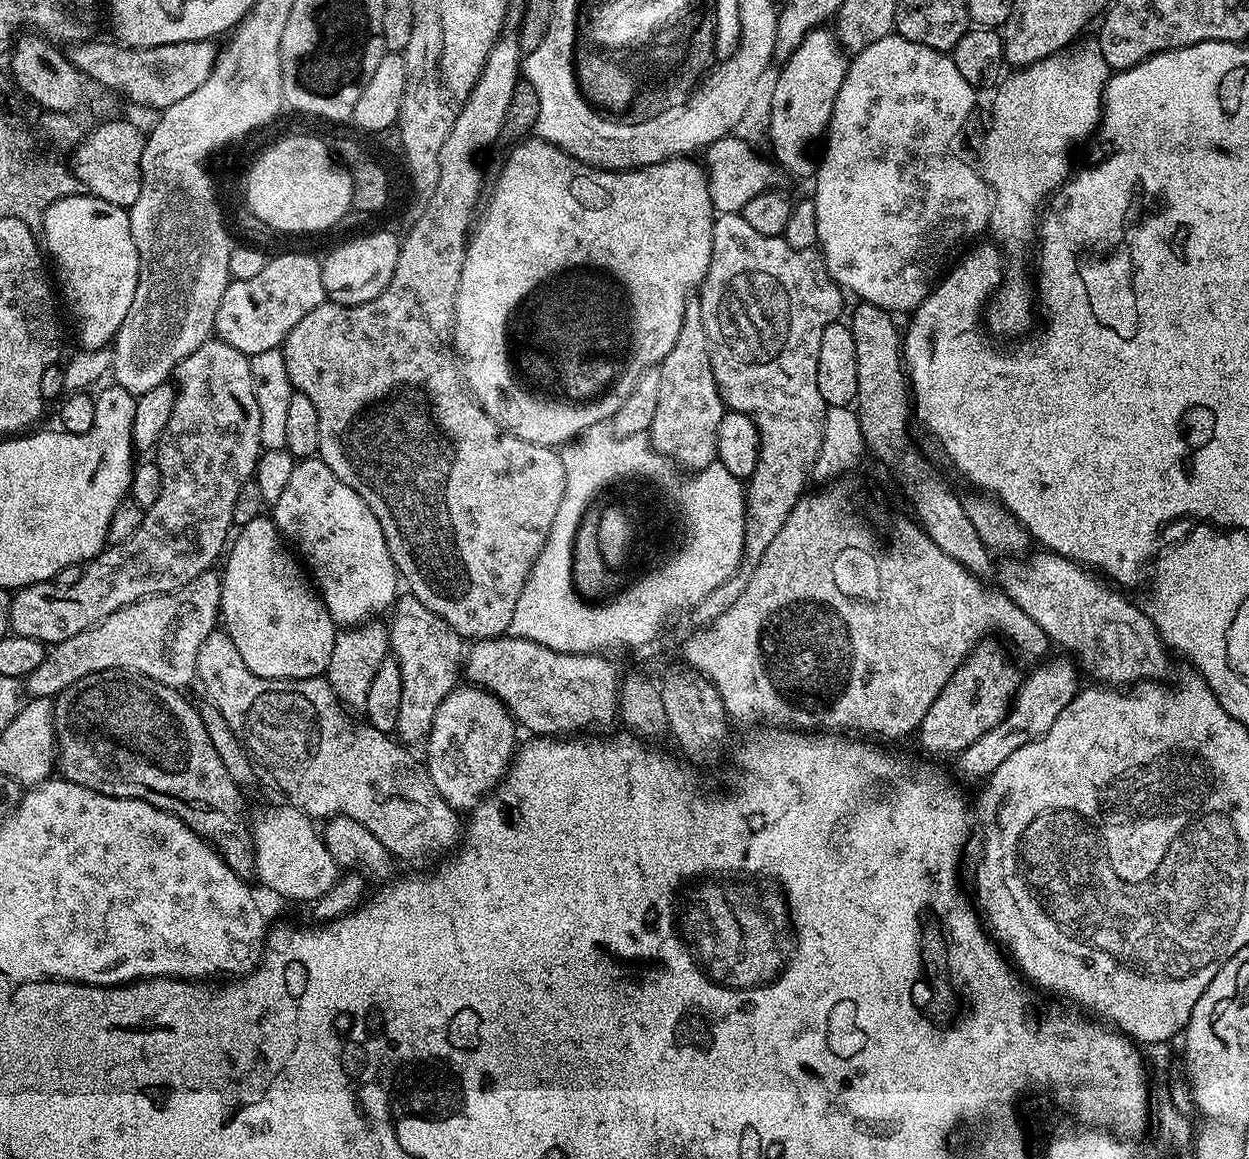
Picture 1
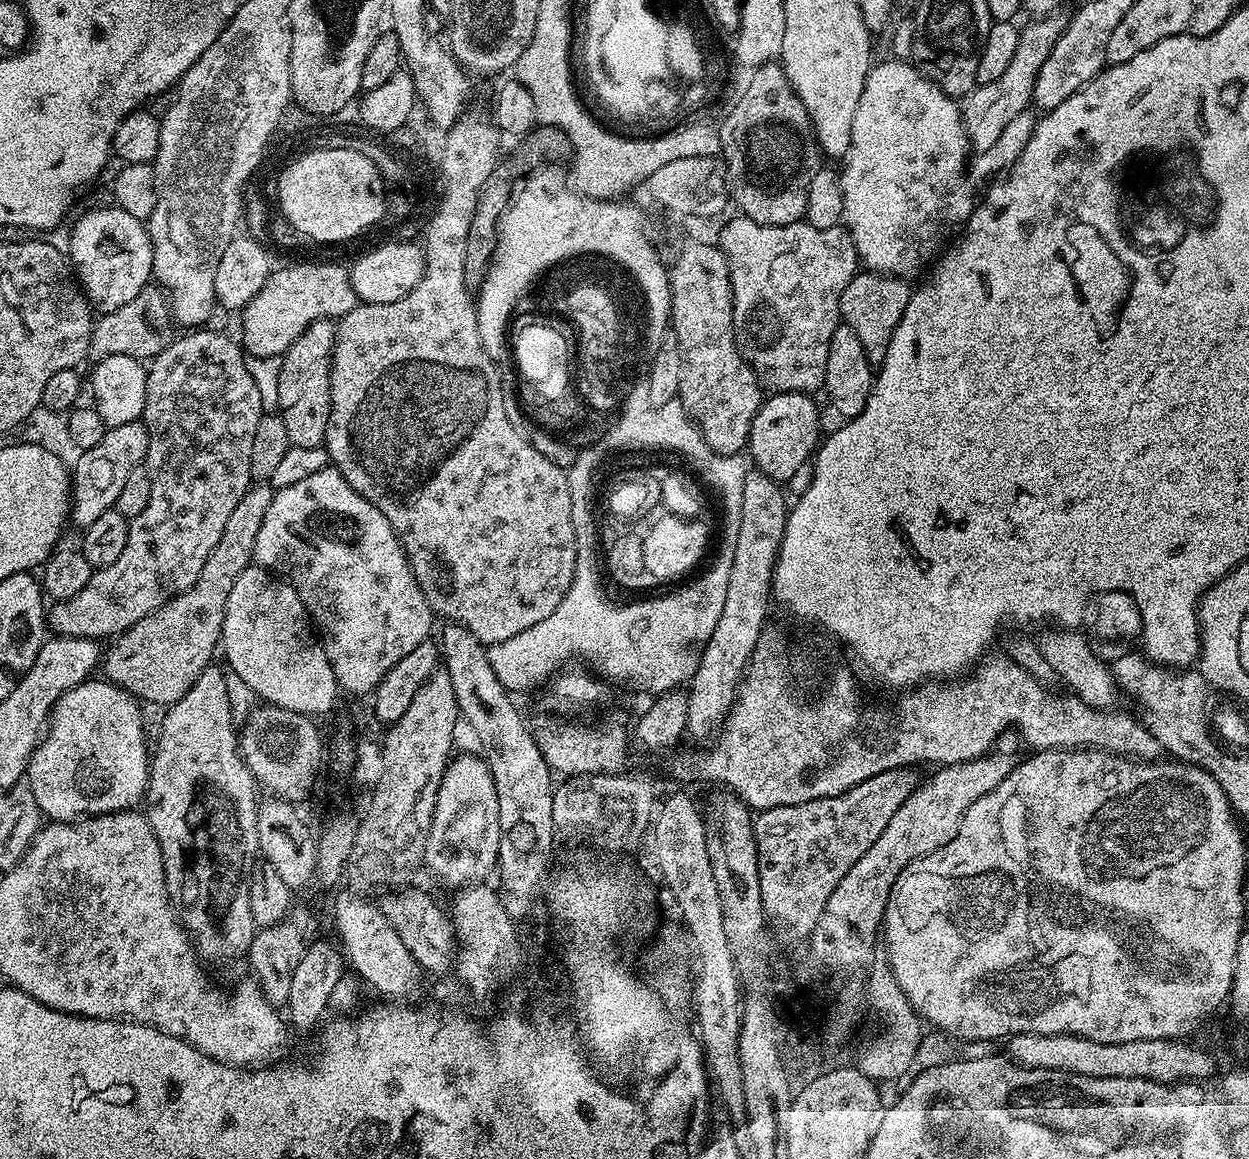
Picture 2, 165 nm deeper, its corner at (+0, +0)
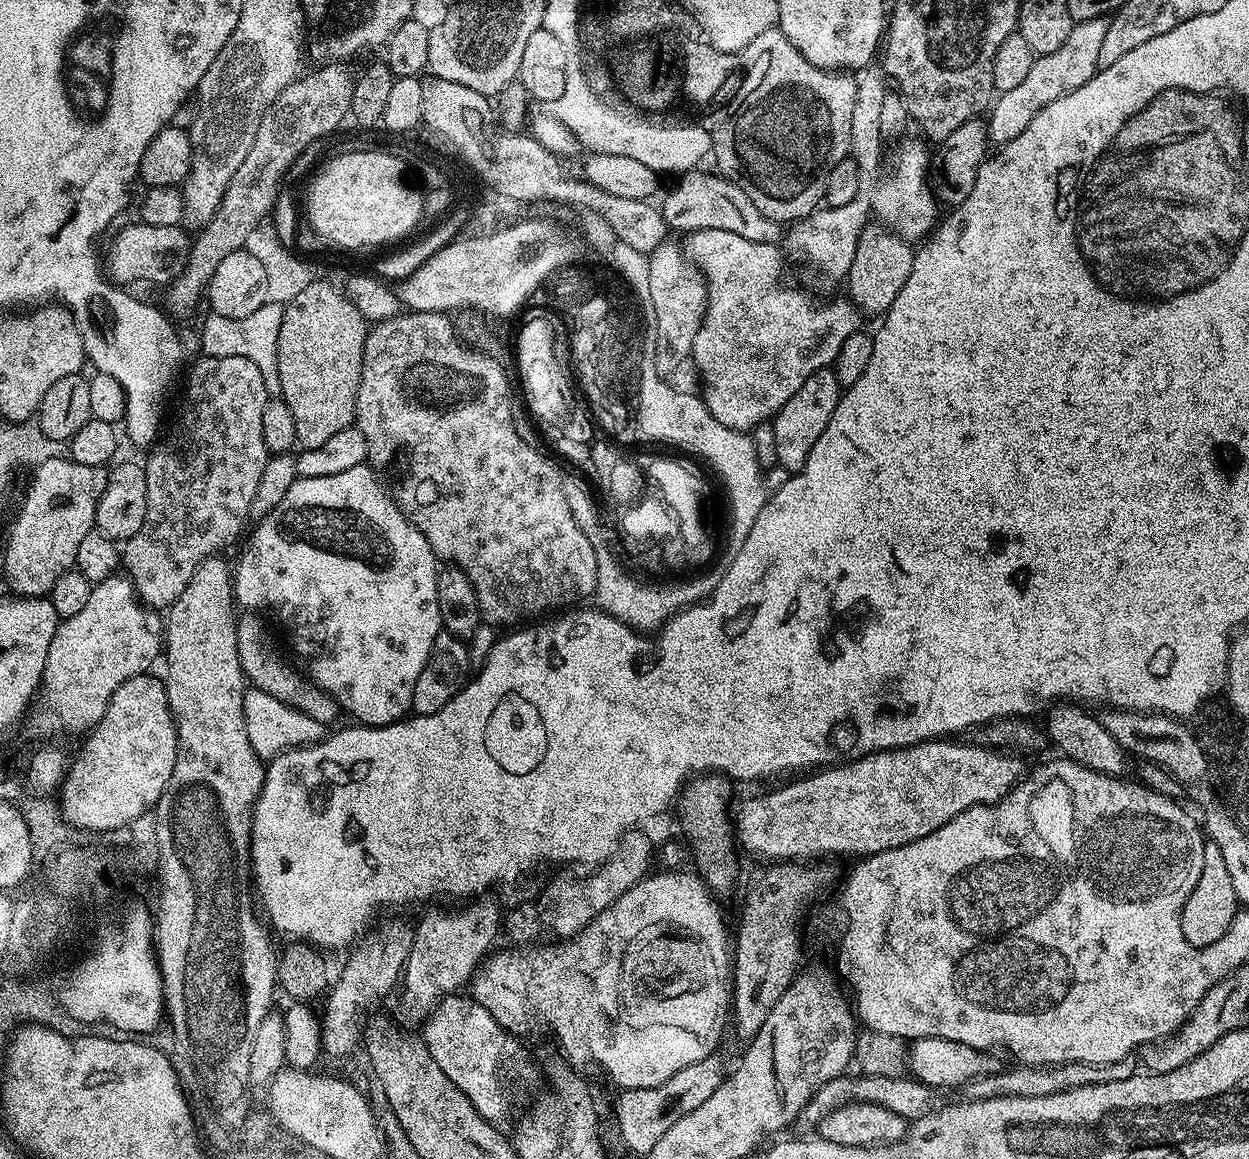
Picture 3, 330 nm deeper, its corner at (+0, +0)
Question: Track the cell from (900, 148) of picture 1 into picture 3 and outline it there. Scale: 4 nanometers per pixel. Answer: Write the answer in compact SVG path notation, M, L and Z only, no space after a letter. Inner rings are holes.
M904 138L895 146L896 153L892 156L892 164L896 168L892 168L886 174L879 177L879 184L877 186L877 193L873 200L873 213L875 219L881 224L885 224L891 228L897 236L909 242L920 242L925 239L935 229L938 223L938 215L936 216L936 208L938 209L938 201L930 187L930 152L926 147L925 141L920 138L916 140L908 140Z

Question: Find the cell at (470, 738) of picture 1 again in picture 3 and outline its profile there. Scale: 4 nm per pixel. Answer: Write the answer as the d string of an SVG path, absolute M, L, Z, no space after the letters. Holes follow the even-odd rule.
M476 898L463 906L456 906L453 912L428 912L420 920L420 925L415 925L413 934L413 946L410 948L409 958L404 964L402 973L402 987L400 992L400 1016L408 1024L419 1025L428 1019L428 1015L435 1010L436 1005L446 996L450 996L461 991L460 987L467 985L471 981L476 967L481 960L493 951L492 943L496 940L496 935L502 932L502 912L492 900L488 898Z

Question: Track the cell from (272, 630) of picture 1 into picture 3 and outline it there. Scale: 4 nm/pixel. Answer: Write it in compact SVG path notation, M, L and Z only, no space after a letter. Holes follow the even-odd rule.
M244 614L236 622L236 646L238 648L238 658L242 662L247 683L254 688L261 688L266 694L273 695L281 702L296 708L300 712L309 715L311 719L325 725L331 725L331 720L338 713L338 705L332 697L328 696L321 688L317 688L311 680L300 676L276 653L276 648L268 644L268 632L264 629L264 624L259 620L259 615Z

